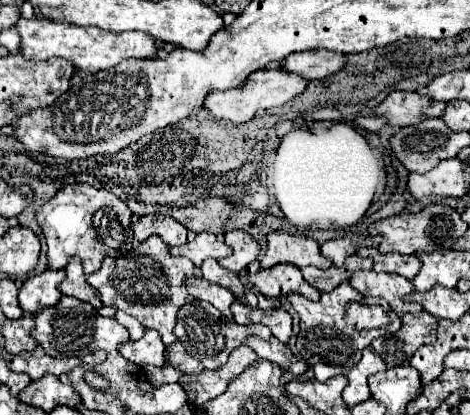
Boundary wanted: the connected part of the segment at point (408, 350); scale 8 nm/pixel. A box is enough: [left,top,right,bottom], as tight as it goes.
[371,311,437,367]

